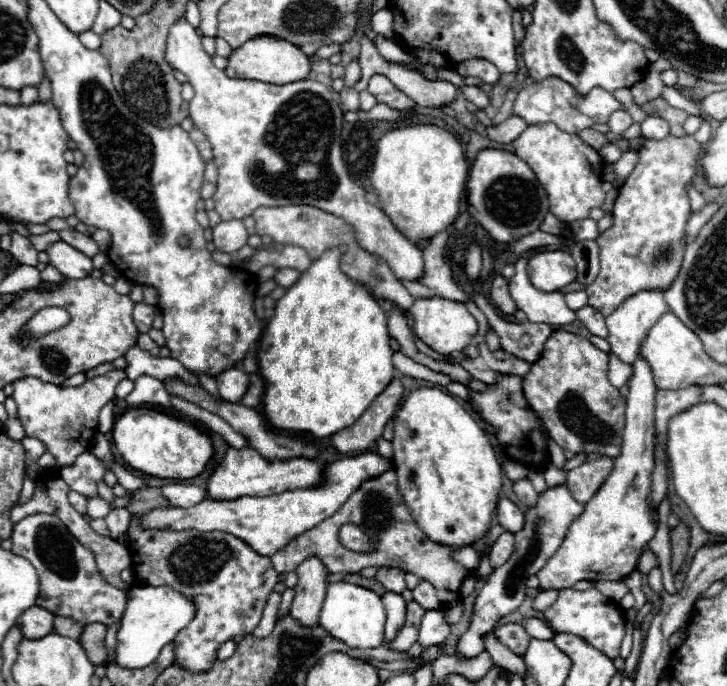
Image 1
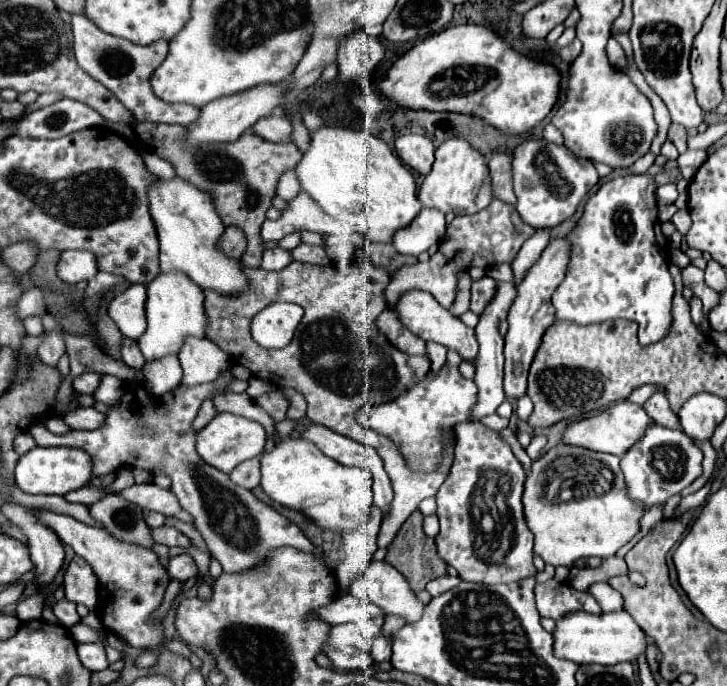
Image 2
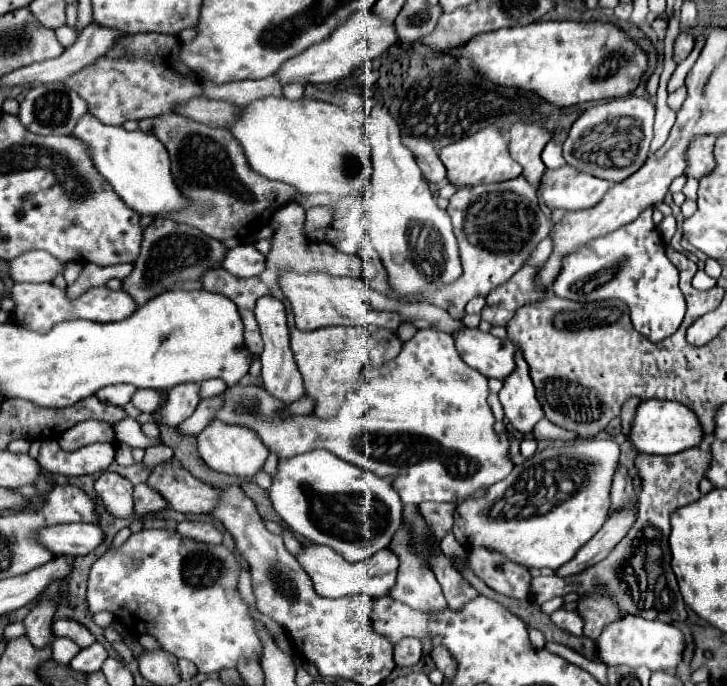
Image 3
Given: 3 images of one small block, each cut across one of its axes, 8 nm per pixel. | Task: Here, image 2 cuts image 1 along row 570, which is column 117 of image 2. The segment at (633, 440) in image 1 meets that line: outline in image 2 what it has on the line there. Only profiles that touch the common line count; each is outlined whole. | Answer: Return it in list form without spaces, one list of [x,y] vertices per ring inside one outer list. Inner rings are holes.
[[[36,510],[36,518],[40,520],[40,524],[54,530],[64,544],[70,544],[74,552],[82,556],[90,566],[94,566],[94,572],[100,580],[98,606],[94,612],[100,616],[102,624],[110,632],[124,636],[130,646],[142,650],[162,646],[162,626],[154,624],[150,616],[162,604],[168,586],[168,576],[164,566],[158,562],[156,554],[138,544],[116,540],[114,536],[108,536],[106,530],[84,526],[72,516],[56,514],[50,510]]]

